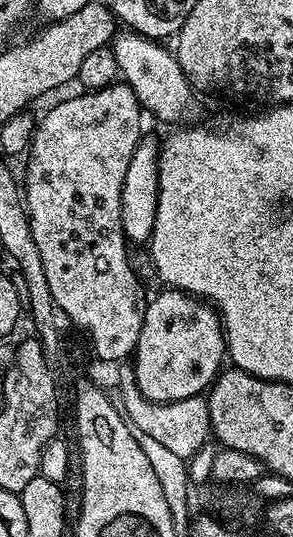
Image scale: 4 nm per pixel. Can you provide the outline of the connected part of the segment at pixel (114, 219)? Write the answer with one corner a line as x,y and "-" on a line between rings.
114,81
99,90
88,90
83,95
75,95
72,99
63,99
56,107
51,107
44,113
43,119
38,120
35,135
31,139
31,149
26,156
27,183
25,179
25,206
27,209
27,220
33,233
33,245
37,245
37,253
41,257
41,265
47,282
47,294
51,297
56,308
66,315
72,324
79,326
87,334
91,342
94,358
101,361
130,360
135,353
135,346
141,337
141,325
145,321
145,309
149,302
149,295
143,292
135,271
131,268
131,259
127,256
129,244
123,236
121,225
121,185
125,185
125,169
129,169
129,161
133,157
133,149
137,149
141,138
139,126
143,123
145,112
139,105
139,98
133,93
129,84
122,81

